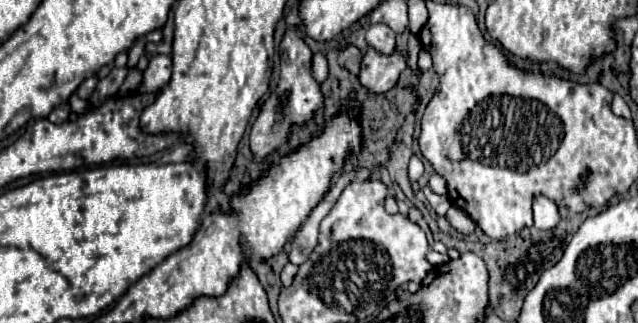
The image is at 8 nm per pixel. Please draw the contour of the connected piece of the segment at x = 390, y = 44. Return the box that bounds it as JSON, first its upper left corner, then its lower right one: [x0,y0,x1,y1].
[367,23,395,53]

